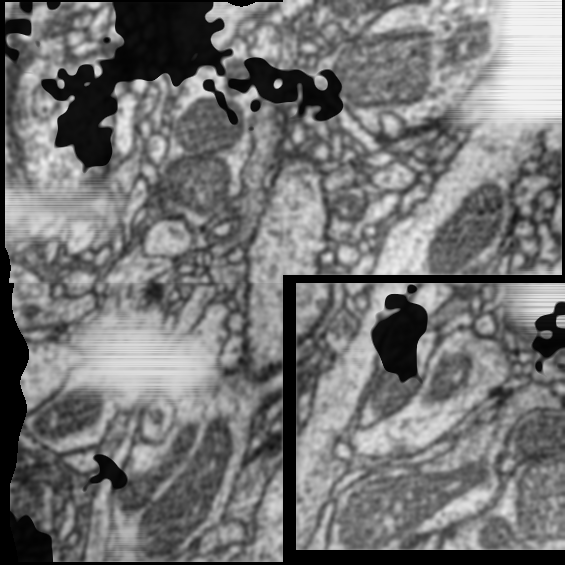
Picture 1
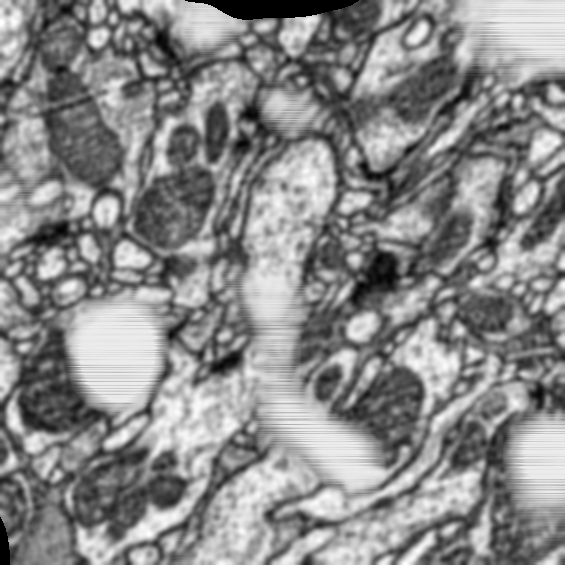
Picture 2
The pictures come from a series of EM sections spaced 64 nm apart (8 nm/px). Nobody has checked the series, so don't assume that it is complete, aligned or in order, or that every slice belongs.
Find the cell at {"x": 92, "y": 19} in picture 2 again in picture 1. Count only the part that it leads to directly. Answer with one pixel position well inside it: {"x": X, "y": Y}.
{"x": 97, "y": 30}

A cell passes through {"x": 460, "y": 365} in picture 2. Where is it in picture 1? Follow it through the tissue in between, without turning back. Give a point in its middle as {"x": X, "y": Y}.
{"x": 465, "y": 370}

